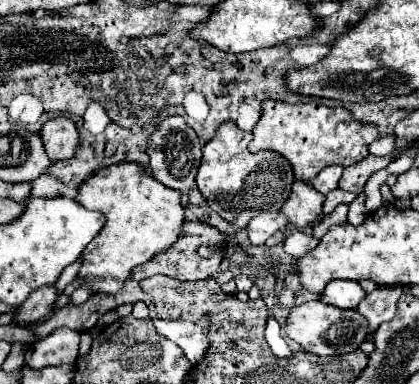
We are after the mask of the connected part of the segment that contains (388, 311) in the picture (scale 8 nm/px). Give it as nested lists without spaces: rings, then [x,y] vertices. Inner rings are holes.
[[[378,287],[364,297],[362,305],[358,305],[356,311],[368,321],[368,337],[372,337],[384,321],[390,321],[394,317],[396,301],[400,299],[400,295],[402,287]]]

